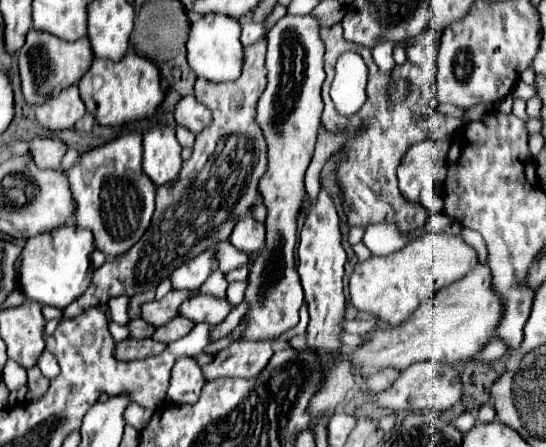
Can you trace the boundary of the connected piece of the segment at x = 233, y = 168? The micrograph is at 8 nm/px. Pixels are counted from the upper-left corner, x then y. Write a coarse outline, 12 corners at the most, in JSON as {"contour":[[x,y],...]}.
{"contour":[[265,40],[243,74],[195,98],[213,122],[177,180],[145,236],[95,270],[63,310],[155,290],[229,240],[267,168],[255,122]]}

